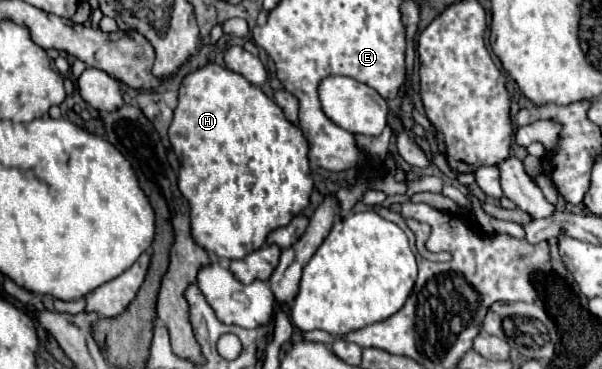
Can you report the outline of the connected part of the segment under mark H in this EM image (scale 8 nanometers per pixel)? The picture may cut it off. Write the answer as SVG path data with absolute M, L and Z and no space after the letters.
M207 62L183 78L169 140L181 159L179 190L191 206L193 240L219 258L235 260L261 248L271 230L287 226L309 206L313 178L301 126L289 122L279 104L265 96L261 88L225 66Z

